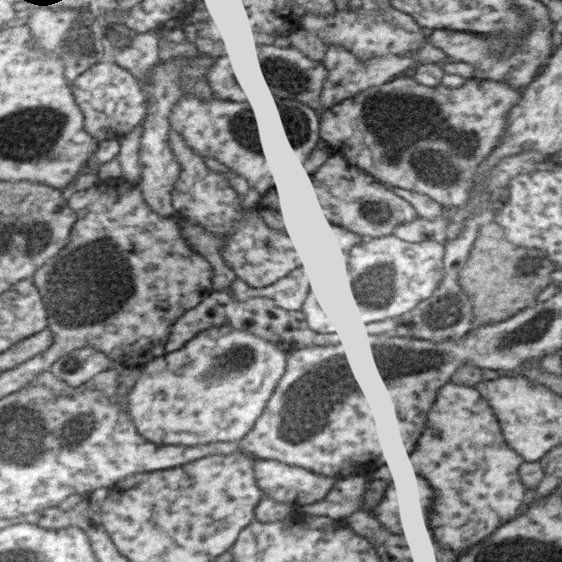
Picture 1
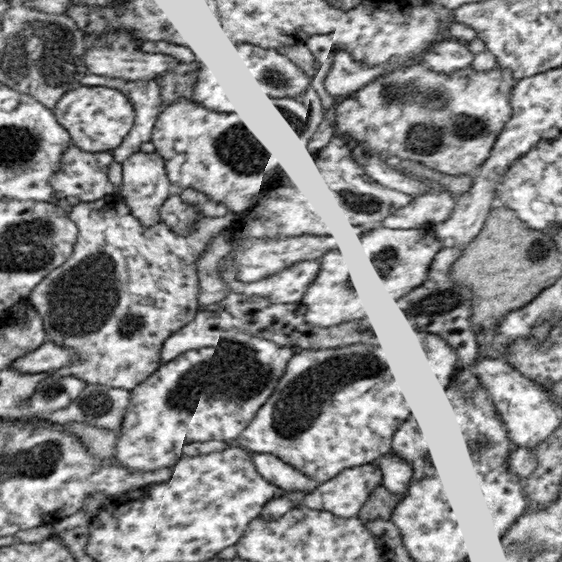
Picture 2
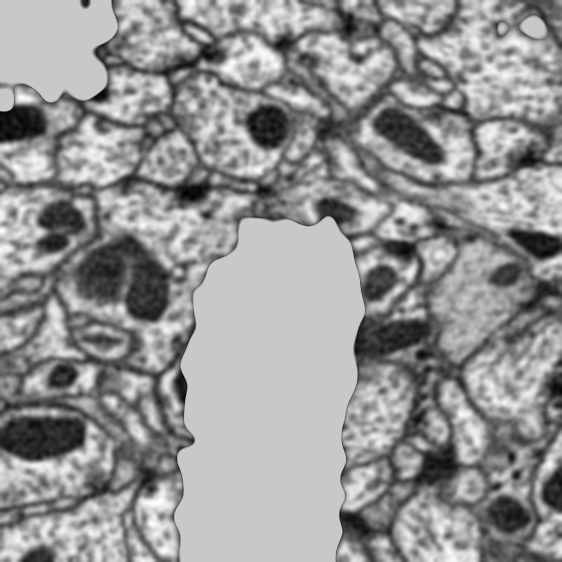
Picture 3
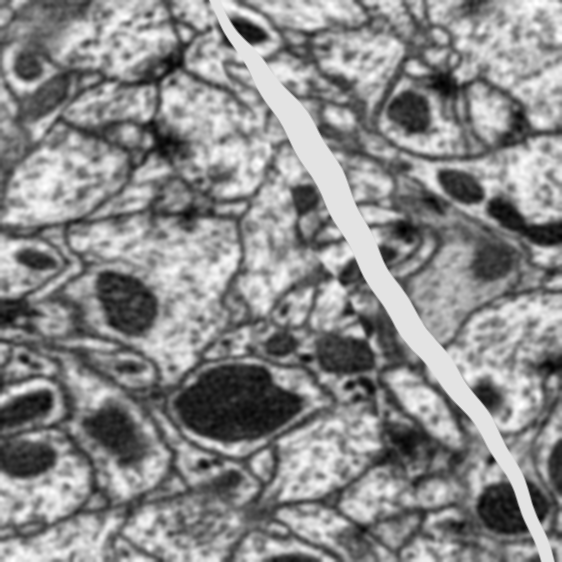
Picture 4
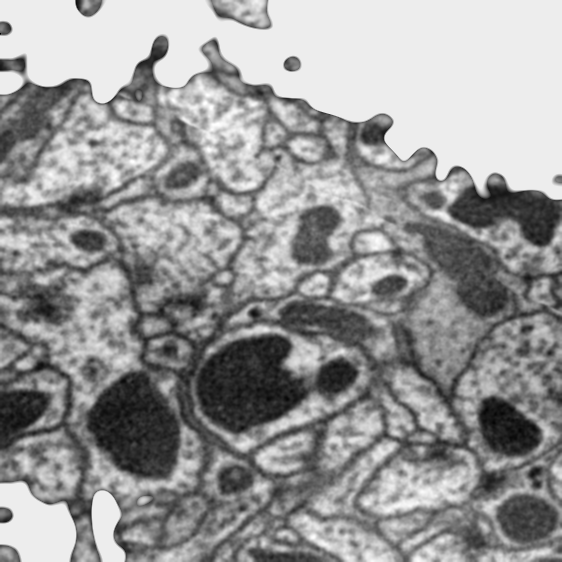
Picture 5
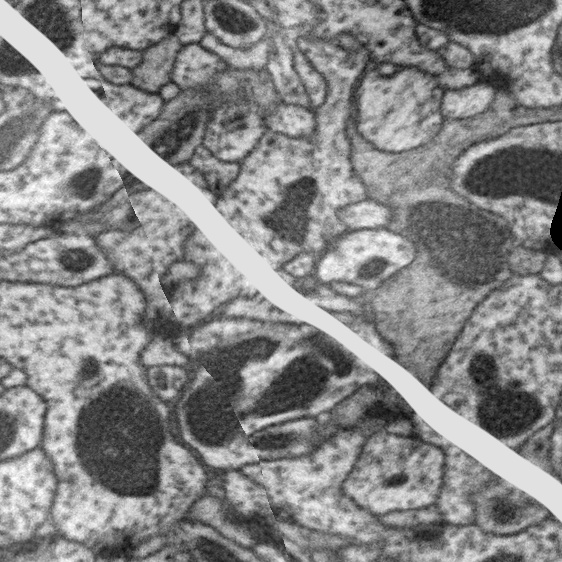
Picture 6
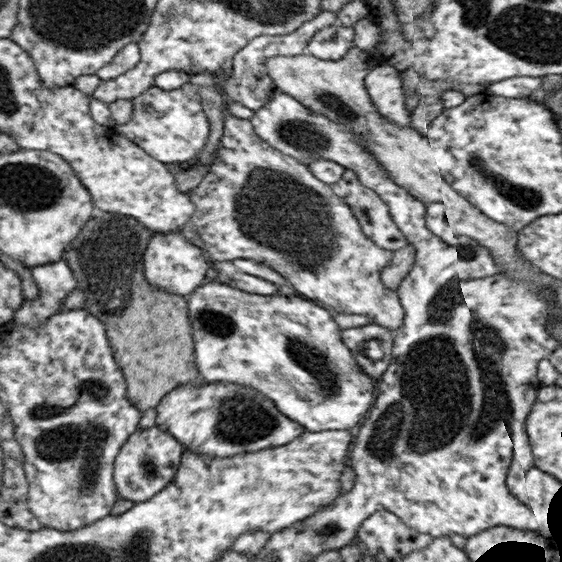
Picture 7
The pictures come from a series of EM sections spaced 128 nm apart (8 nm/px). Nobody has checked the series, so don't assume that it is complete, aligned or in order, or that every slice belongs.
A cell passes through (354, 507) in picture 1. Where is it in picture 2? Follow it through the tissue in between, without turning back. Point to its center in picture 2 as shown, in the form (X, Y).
(343, 496)

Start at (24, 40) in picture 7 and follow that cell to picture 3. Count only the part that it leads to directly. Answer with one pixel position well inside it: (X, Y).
(506, 62)

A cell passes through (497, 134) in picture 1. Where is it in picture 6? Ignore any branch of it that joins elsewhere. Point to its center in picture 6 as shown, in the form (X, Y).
(399, 112)

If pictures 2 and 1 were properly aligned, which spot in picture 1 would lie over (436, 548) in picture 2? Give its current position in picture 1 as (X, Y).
(455, 547)

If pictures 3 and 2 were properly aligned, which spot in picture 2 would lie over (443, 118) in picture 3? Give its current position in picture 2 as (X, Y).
(468, 86)

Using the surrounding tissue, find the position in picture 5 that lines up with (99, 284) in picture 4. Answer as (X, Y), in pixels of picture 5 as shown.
(133, 262)

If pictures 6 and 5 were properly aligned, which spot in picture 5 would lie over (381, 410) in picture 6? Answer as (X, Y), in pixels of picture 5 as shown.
(408, 416)

